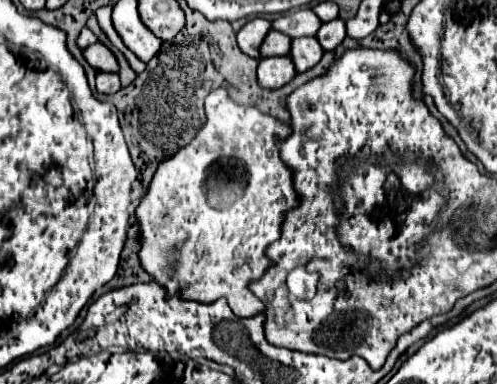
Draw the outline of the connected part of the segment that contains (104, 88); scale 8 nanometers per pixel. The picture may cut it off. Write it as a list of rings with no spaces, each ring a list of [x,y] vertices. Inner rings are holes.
[[[98,72],[96,75],[96,89],[99,93],[117,93],[121,89],[117,73]]]

